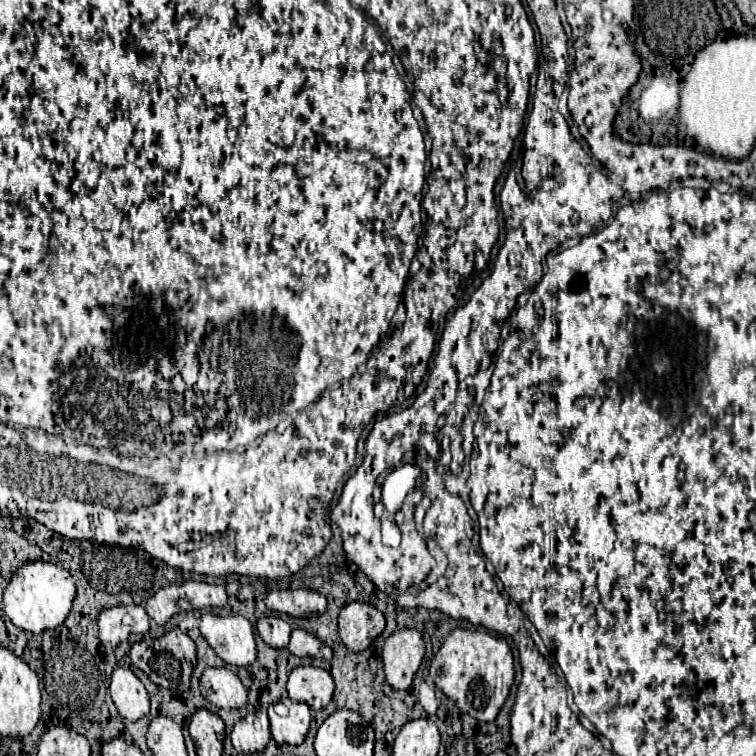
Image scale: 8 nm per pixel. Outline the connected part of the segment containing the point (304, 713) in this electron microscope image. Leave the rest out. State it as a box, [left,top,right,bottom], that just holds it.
[268,698,312,746]

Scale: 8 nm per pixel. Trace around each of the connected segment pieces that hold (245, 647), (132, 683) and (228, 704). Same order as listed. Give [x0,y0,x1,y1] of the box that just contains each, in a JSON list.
[[200,614,254,668],[110,668,150,720],[200,668,248,710]]

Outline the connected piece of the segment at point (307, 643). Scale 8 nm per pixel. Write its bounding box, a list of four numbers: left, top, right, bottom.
[288,630,332,660]

